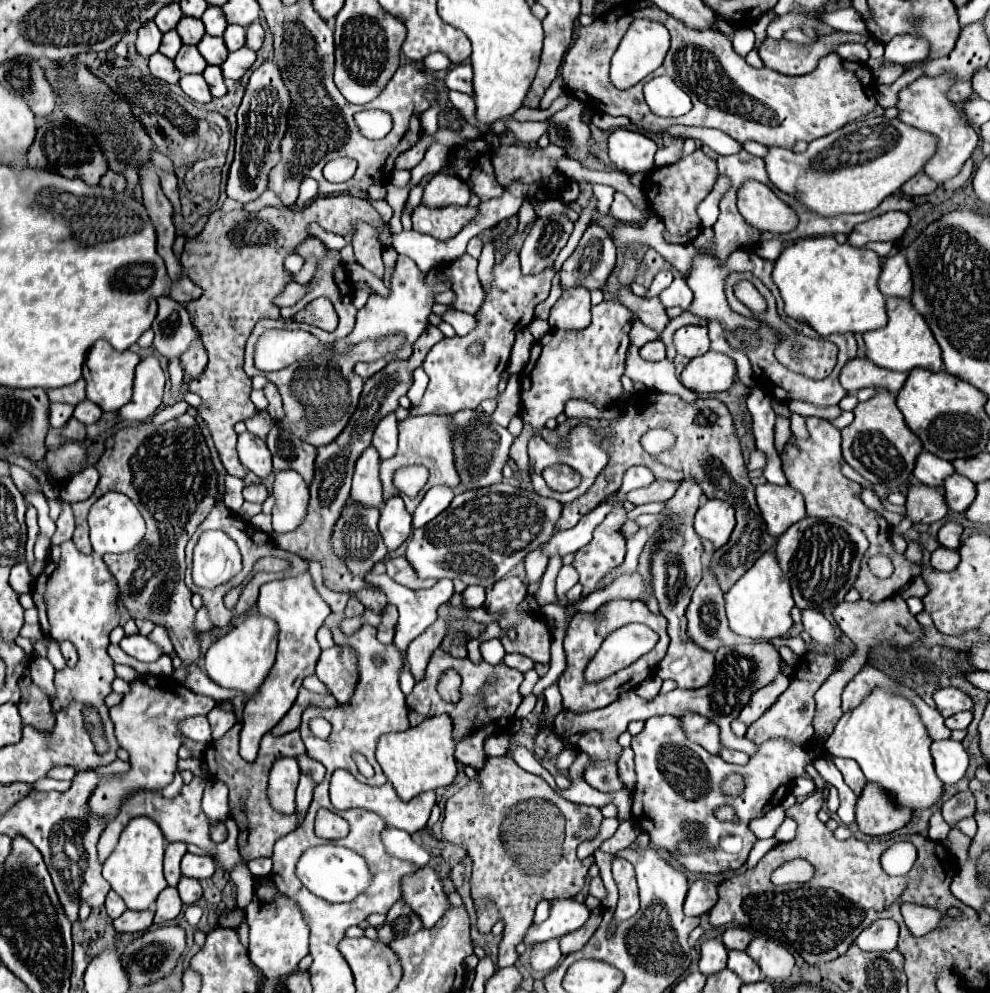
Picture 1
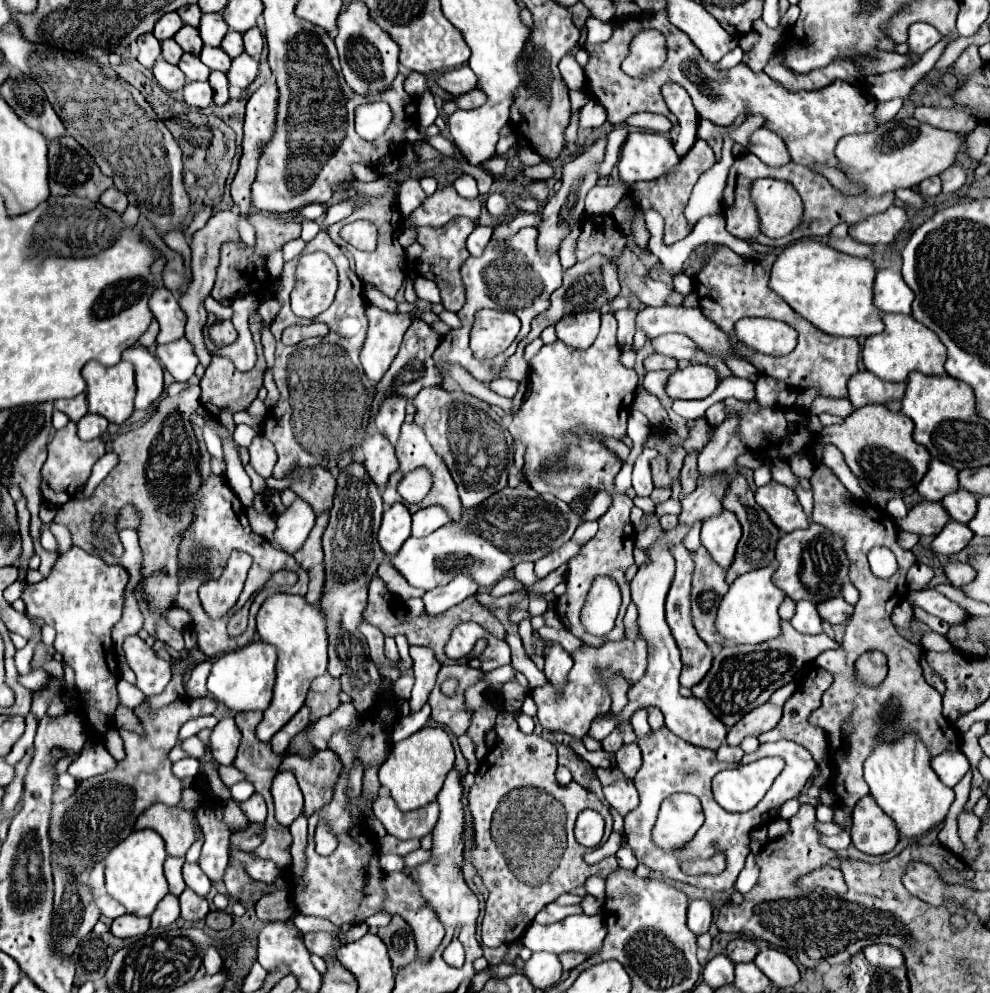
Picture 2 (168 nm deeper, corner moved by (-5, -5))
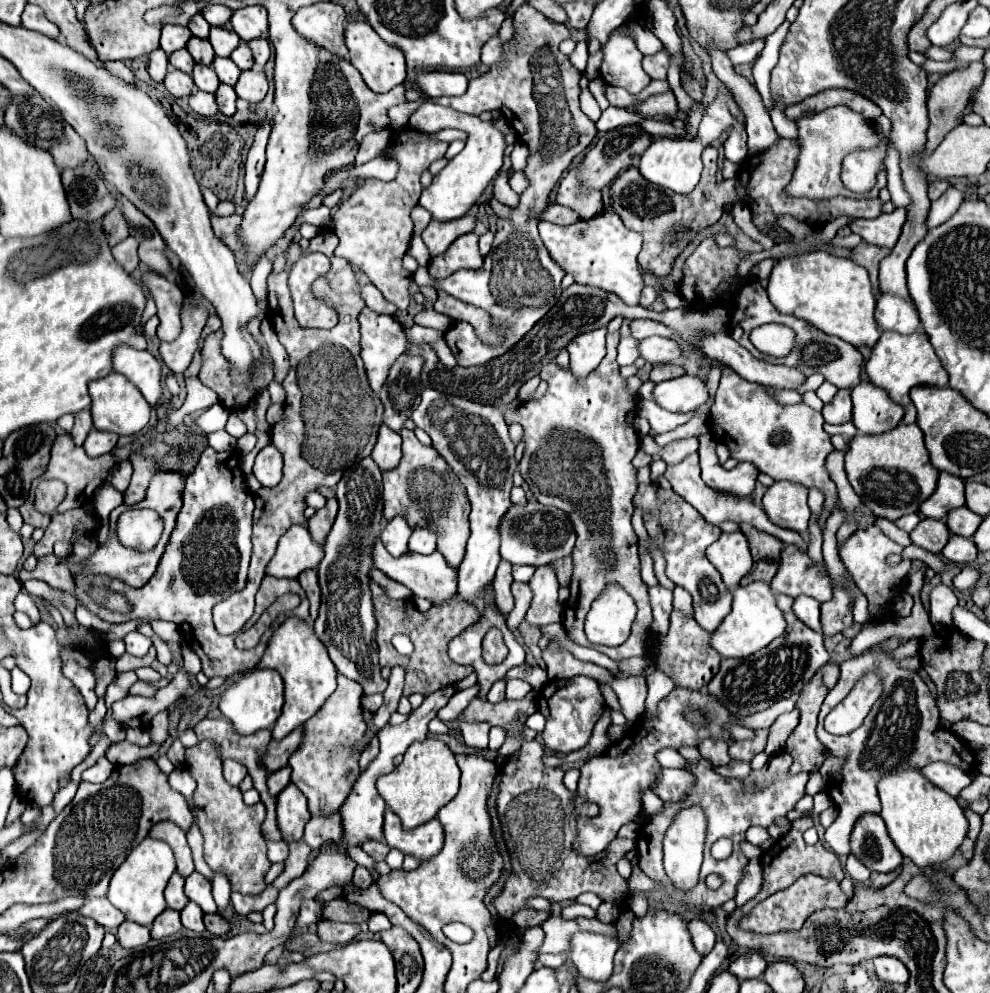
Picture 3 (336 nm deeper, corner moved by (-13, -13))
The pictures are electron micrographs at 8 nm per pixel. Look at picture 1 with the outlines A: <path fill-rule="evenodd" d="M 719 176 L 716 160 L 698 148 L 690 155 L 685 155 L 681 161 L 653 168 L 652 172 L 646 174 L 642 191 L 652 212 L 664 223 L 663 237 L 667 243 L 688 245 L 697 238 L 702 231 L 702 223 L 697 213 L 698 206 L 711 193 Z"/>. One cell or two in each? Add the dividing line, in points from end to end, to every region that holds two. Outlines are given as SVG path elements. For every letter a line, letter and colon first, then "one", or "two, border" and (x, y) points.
A: one

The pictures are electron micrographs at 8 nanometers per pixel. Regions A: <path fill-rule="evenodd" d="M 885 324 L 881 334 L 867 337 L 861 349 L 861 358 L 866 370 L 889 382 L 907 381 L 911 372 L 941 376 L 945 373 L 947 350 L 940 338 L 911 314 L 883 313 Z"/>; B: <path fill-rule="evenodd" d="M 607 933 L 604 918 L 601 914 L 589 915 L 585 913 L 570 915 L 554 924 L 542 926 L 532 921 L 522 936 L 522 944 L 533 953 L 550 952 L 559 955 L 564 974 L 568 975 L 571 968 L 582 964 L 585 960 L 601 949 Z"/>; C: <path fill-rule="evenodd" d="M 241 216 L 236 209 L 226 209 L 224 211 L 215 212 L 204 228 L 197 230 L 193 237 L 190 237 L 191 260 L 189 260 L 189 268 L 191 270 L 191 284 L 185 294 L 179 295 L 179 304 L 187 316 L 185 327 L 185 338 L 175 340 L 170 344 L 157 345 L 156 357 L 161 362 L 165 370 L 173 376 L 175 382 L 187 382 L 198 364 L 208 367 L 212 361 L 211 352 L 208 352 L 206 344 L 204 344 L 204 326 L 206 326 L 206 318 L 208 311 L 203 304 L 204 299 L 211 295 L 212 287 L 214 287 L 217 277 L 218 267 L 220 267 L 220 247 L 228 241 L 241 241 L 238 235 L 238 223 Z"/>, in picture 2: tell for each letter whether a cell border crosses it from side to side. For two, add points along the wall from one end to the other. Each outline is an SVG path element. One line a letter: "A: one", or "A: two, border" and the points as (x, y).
A: one
B: two, border (559, 955), (567, 951), (580, 951), (589, 956)
C: two, border (185, 337), (192, 350), (199, 363)

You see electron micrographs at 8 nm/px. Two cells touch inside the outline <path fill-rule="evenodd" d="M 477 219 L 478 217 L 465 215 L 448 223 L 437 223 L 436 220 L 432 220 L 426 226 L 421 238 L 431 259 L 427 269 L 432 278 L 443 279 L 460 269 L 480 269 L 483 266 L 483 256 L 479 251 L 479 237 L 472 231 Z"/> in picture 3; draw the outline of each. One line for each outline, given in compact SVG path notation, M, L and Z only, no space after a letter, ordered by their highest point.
M465 215L448 223L437 223L436 220L432 220L421 234L430 259L435 259L447 252L449 246L463 234L473 232L477 219L478 217Z
M470 232L463 234L449 246L447 252L429 261L430 276L443 279L460 269L480 269L483 266L483 256L479 251L479 237Z

